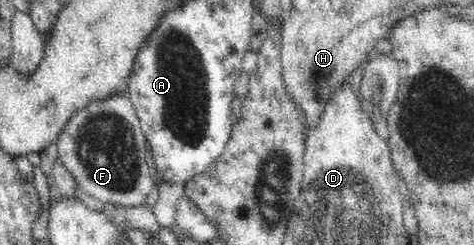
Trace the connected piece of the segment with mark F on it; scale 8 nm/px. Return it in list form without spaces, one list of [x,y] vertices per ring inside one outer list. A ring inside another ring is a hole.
[[[127,92],[105,95],[87,102],[87,106],[71,114],[67,124],[60,130],[56,140],[58,159],[63,166],[74,176],[79,188],[92,196],[95,201],[101,200],[106,204],[116,204],[125,207],[136,207],[145,204],[152,187],[151,168],[147,164],[147,150],[140,120],[134,104]]]

